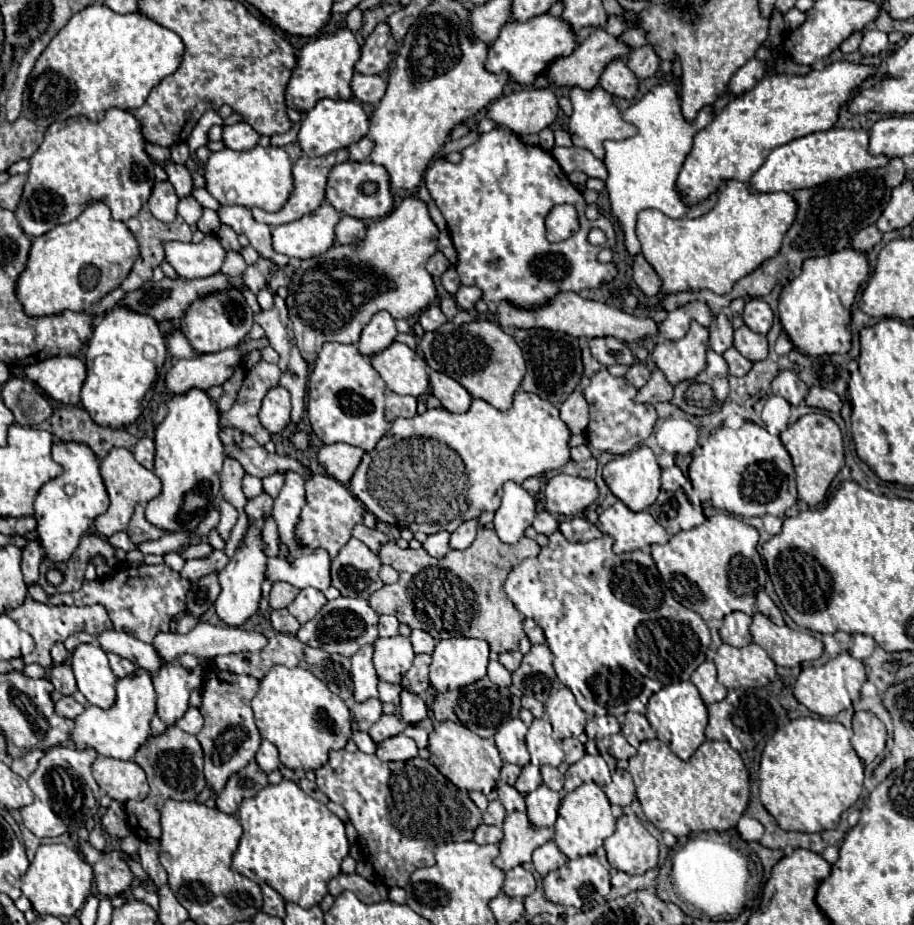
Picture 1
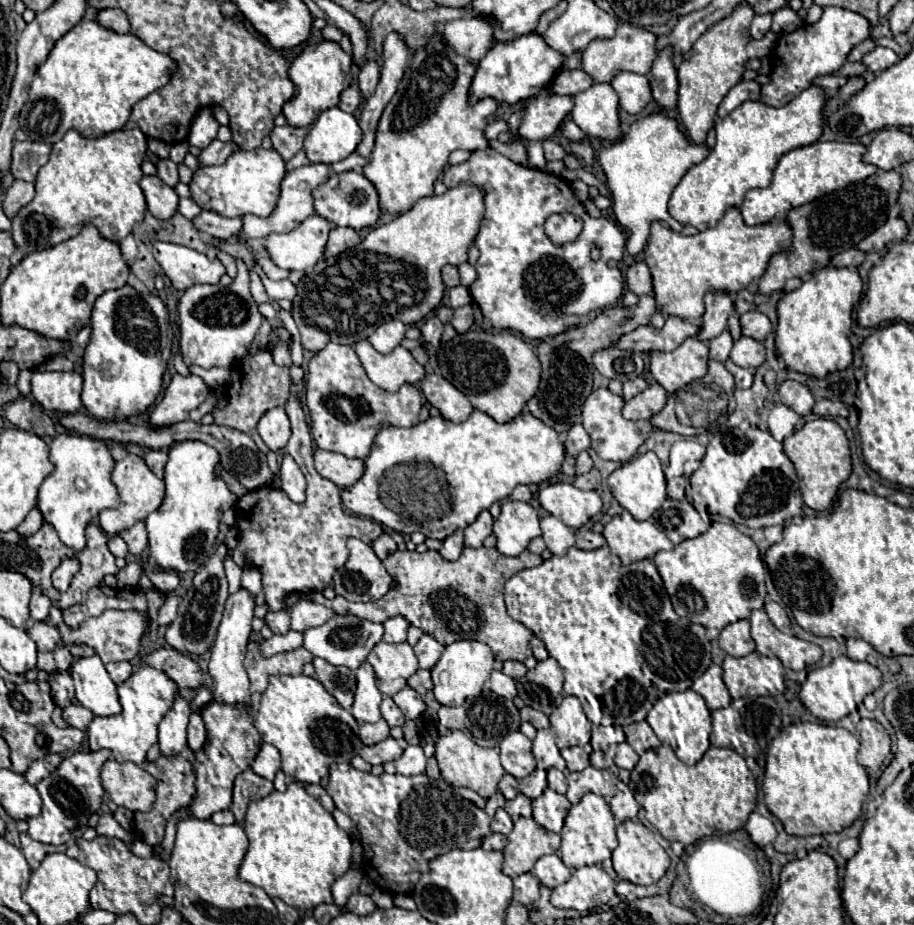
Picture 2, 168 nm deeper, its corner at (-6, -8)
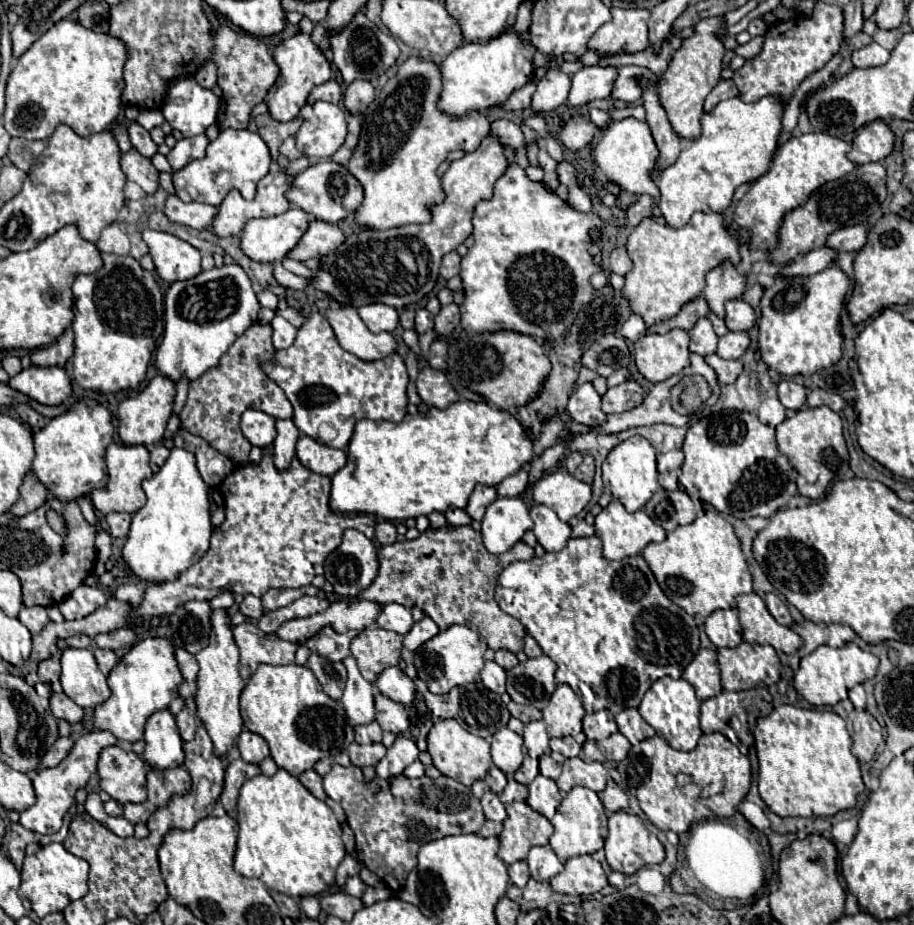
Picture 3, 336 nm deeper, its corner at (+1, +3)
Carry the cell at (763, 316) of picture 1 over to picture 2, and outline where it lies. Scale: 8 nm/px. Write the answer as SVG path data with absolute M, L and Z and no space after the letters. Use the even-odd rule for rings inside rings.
M750 310L750 312L742 314L740 324L742 324L744 336L750 336L750 338L760 340L760 342L772 332L772 322L768 320L766 314L762 314L758 310Z

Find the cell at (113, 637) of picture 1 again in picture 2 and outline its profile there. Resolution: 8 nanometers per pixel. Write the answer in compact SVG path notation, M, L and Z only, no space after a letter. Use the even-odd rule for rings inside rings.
M158 648L140 658L144 666L152 666L164 672L170 680L174 680L180 688L198 688L202 684L200 666L186 654L174 648Z

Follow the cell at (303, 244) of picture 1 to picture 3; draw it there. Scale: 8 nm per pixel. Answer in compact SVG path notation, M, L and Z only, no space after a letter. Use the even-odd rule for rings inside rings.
M297 207L275 217L251 219L241 231L241 251L257 263L283 261L307 227L309 215Z

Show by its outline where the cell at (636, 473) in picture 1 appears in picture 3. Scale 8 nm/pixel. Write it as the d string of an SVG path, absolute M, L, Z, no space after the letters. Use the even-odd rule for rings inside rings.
M633 435L627 441L613 447L607 459L603 461L603 483L611 491L611 495L623 503L623 507L629 513L641 509L653 497L653 493L661 487L657 483L657 465L655 465L653 445L645 437Z

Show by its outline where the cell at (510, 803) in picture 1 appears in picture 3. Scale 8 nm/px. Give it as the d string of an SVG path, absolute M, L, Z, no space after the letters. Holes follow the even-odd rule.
M509 777L507 787L505 787L503 793L499 795L499 799L501 799L505 805L509 805L511 801L525 801L525 799L527 799L527 787L521 785L521 783L517 783L513 777Z

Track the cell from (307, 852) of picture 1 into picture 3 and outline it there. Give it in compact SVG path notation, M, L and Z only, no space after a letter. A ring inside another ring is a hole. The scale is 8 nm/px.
M277 769L273 777L257 775L241 787L237 803L237 823L239 839L235 853L235 871L243 877L257 877L269 889L277 889L289 897L307 897L319 895L333 887L335 871L345 857L345 845L341 841L341 825L335 819L333 811L313 797L297 777L289 775L285 769Z

